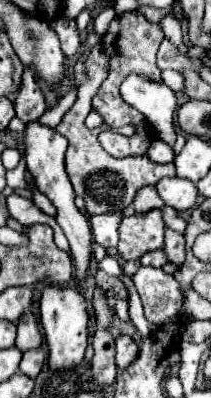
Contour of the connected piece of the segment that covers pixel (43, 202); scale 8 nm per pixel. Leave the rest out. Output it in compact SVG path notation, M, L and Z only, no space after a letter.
M30 185L32 187L32 201L44 211L44 213L48 213L50 217L56 217L56 207L50 203L50 199L46 197L46 195L42 195L34 185Z

